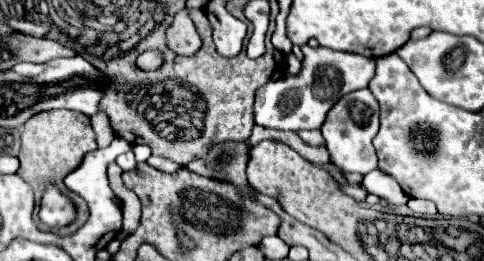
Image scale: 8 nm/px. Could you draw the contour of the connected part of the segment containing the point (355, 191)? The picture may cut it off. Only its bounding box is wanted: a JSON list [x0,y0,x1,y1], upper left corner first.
[336,178,366,202]

